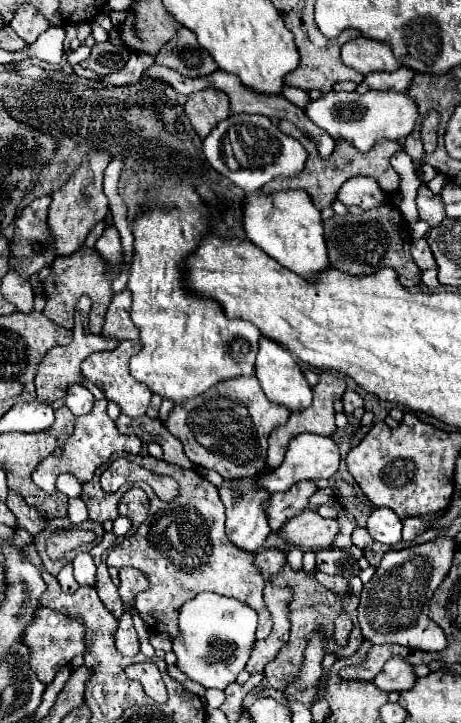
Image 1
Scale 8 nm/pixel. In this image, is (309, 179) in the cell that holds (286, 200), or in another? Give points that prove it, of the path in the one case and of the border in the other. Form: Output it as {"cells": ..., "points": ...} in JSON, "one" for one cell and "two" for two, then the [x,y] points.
{"cells":"two","points":[[260,193],[269,196],[281,191],[302,190],[302,192],[309,194],[313,205],[320,212]]}

